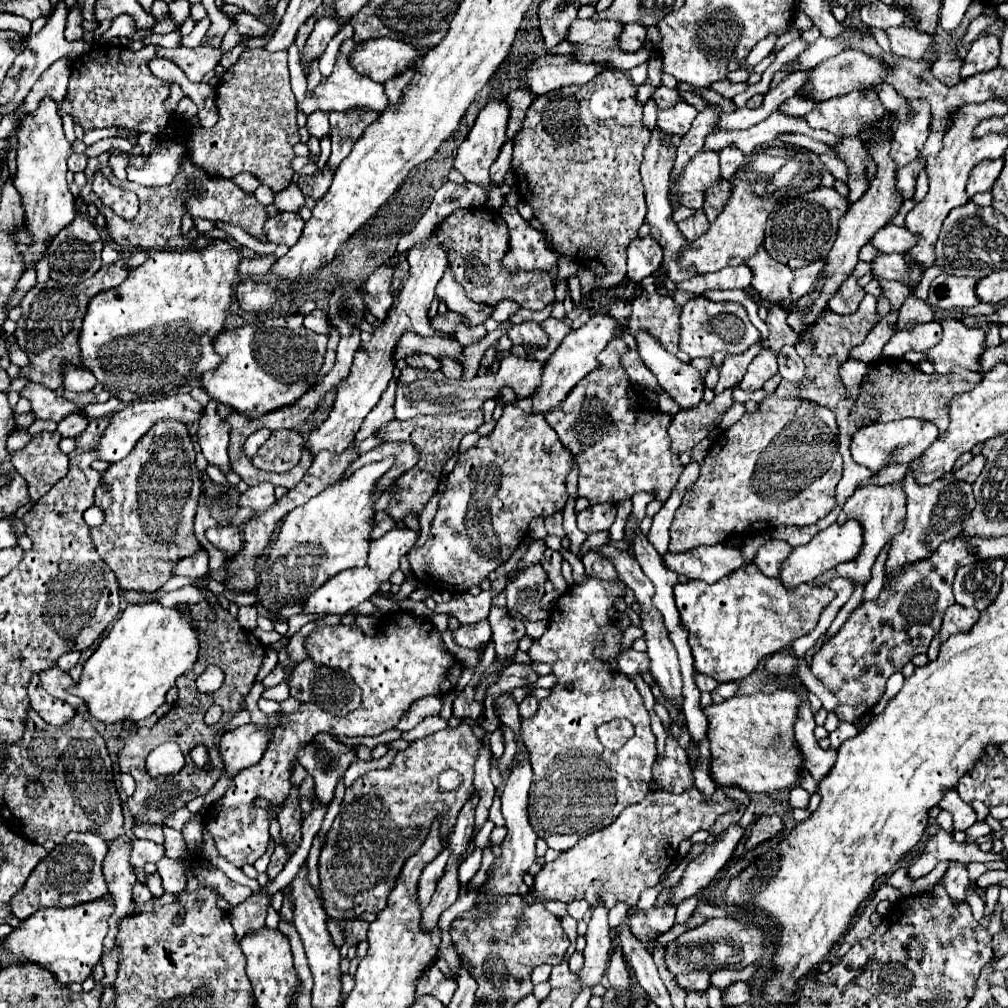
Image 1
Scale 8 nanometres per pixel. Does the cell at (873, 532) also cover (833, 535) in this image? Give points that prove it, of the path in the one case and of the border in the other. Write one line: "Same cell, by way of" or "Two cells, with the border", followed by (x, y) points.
Two cells, with the border (819, 579), (821, 575), (837, 568), (840, 564), (854, 560), (862, 551), (863, 528), (859, 520), (851, 519), (842, 525), (837, 523)

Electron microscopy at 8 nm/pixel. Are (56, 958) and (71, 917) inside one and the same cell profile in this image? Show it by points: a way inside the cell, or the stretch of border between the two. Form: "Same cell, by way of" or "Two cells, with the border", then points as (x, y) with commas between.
Same cell, by way of (64, 943)

